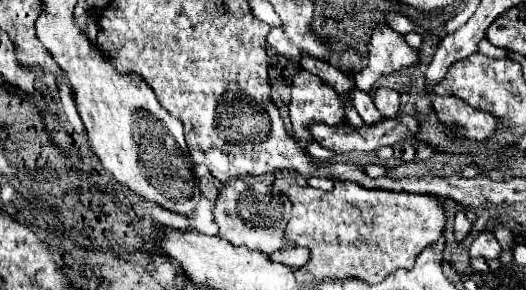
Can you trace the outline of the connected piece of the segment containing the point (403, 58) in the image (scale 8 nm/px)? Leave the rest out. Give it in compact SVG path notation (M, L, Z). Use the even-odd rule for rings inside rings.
M388 25L374 27L372 35L364 39L364 45L368 51L368 67L360 73L358 89L366 93L378 77L400 71L402 67L412 67L420 59L420 55L406 45L404 37L392 31Z

